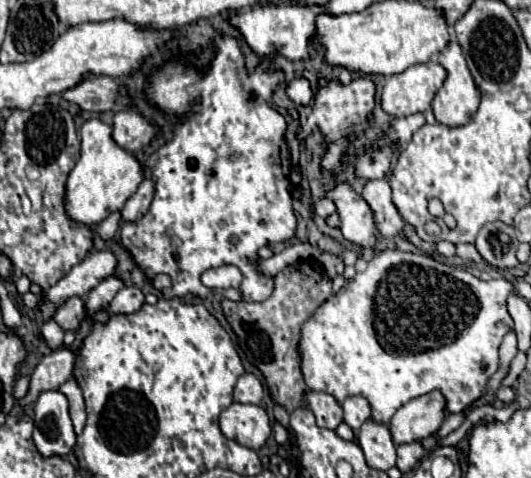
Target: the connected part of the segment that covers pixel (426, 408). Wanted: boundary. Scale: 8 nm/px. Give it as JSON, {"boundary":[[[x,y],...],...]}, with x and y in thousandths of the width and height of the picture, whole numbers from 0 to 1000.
{"boundary":[[[815,816],[793,833],[759,845],[733,883],[740,925],[763,929],[819,908],[838,879],[838,833]]]}

